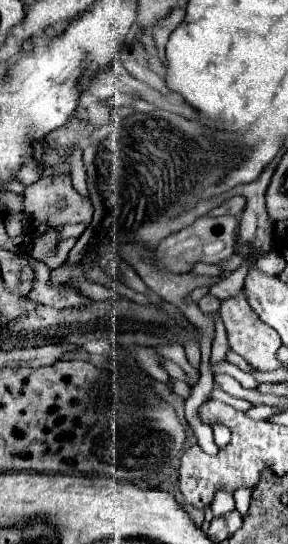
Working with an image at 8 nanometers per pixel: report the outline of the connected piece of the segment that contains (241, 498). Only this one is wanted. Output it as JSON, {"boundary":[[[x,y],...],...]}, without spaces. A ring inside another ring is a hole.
{"boundary":[[[236,490],[236,494],[234,494],[234,500],[236,500],[236,510],[240,512],[240,516],[242,516],[242,518],[248,514],[250,496],[252,496],[252,492],[250,492],[250,490]]]}

